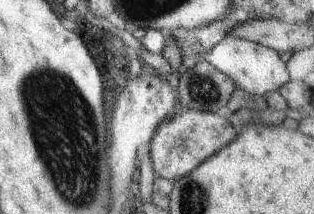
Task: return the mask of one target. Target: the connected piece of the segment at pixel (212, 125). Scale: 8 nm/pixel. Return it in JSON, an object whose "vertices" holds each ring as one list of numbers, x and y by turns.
{"vertices":[[185,110,171,119,163,119,150,142,150,158,156,175,174,181,186,174,199,162,233,141,237,130,228,122,223,113]]}

